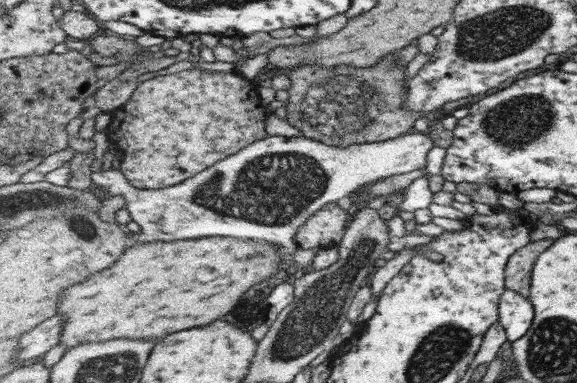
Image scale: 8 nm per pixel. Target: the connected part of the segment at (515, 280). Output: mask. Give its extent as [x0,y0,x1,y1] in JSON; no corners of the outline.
[505,239,554,297]

